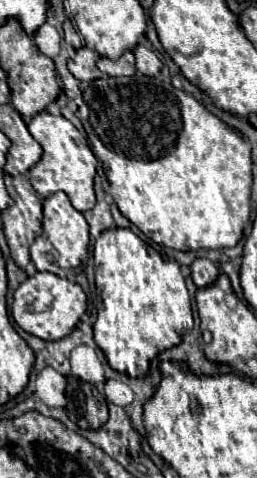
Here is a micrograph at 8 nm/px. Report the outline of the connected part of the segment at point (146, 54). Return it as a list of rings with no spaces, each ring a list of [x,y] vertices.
[[[137,45],[133,53],[135,53],[135,59],[137,59],[137,71],[141,71],[143,75],[155,77],[161,71],[163,63],[159,61],[159,57],[151,49],[147,49],[143,45]]]

